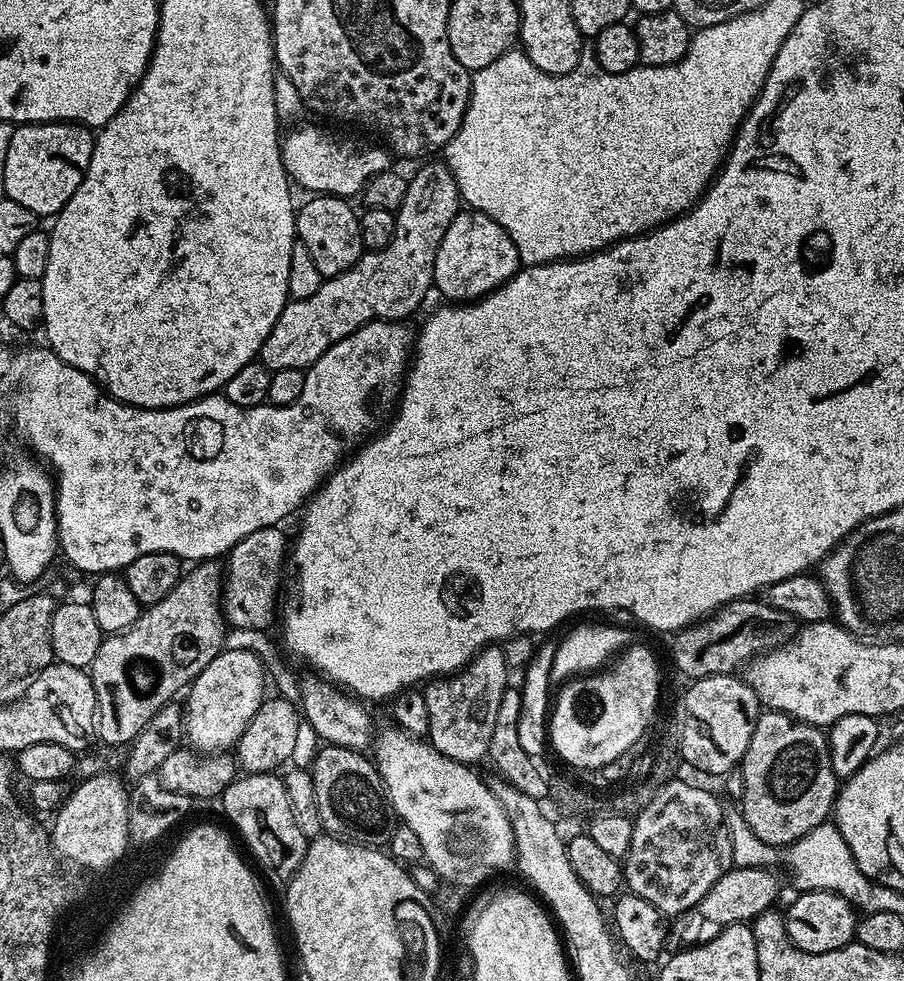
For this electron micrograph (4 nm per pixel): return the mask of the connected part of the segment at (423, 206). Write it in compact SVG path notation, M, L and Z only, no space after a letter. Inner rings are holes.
M424 164L416 173L411 173L408 176L406 198L402 198L402 206L395 212L394 238L390 238L390 242L382 250L365 251L347 272L325 279L320 288L310 294L310 298L289 299L278 322L274 322L274 330L270 330L266 342L260 347L259 363L270 373L295 368L307 370L314 362L318 362L318 358L322 358L322 354L326 354L326 350L330 350L330 346L334 346L334 342L354 334L354 330L358 330L363 324L369 324L371 320L407 321L407 316L427 298L428 291L433 291L432 275L434 258L438 258L438 246L442 246L442 238L461 208L460 191L447 164Z

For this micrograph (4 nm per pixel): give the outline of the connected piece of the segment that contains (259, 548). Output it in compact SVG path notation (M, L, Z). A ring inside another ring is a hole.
M283 527L263 528L254 530L254 534L246 534L235 546L228 551L226 567L224 568L224 594L222 607L225 621L231 627L250 627L271 629L272 615L277 615L278 601L282 596L282 569L290 552L289 537L284 537Z

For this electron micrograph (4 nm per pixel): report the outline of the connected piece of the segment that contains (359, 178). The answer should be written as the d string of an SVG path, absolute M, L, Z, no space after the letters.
M301 123L282 140L280 157L293 185L301 184L308 194L323 194L341 198L359 197L373 176L389 171L393 157L383 147L371 148L356 140L339 140L312 124Z

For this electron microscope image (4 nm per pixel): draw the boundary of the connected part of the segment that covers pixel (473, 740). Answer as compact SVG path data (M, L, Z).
M490 646L484 650L483 653L477 655L473 659L469 667L447 677L440 678L435 681L436 692L430 690L424 692L426 698L426 714L428 715L428 734L427 739L430 741L432 747L437 748L442 754L446 754L446 758L450 758L454 762L462 762L469 766L479 765L479 760L482 761L488 755L488 747L490 746L490 734L494 734L494 721L498 718L498 705L502 702L502 694L504 689L508 687L506 682L506 674L504 673L504 649L500 646Z

